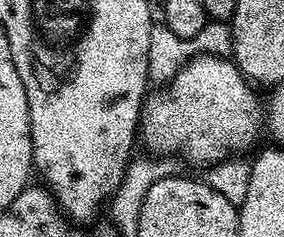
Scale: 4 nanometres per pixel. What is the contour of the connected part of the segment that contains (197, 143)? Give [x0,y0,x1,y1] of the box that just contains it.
[138,54,264,166]

